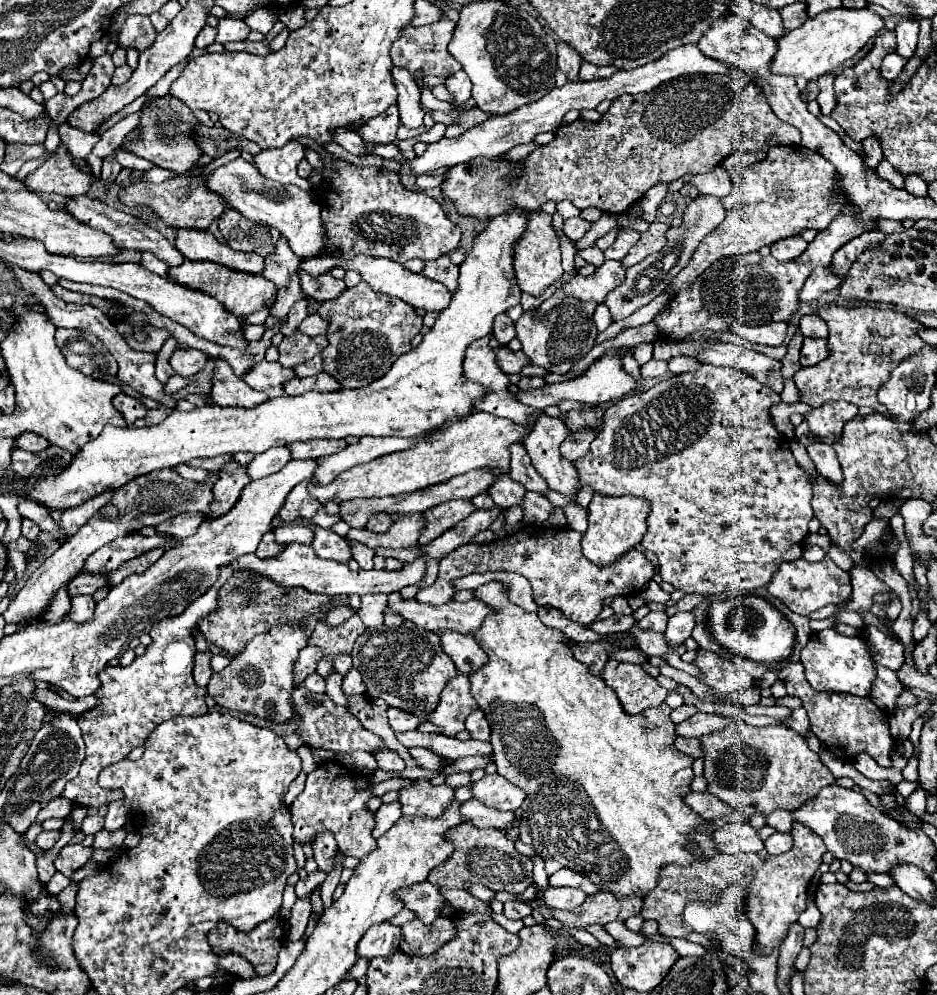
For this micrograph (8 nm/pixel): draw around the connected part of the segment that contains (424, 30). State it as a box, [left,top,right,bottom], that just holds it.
[390,17,460,79]

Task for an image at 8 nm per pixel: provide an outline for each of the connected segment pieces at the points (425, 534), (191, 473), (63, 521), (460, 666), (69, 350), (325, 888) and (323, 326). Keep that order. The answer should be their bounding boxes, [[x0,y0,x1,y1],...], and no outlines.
[[418,499,474,547],[174,465,218,481],[58,490,116,545],[436,631,486,673],[56,329,118,379],[320,849,344,907],[298,313,328,335]]

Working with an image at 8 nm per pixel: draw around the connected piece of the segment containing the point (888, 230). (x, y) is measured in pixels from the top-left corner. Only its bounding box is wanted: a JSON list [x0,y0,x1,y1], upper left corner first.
[877,219,905,234]

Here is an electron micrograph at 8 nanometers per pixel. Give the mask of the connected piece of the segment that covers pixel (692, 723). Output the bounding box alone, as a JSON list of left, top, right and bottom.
[676,713,718,737]

